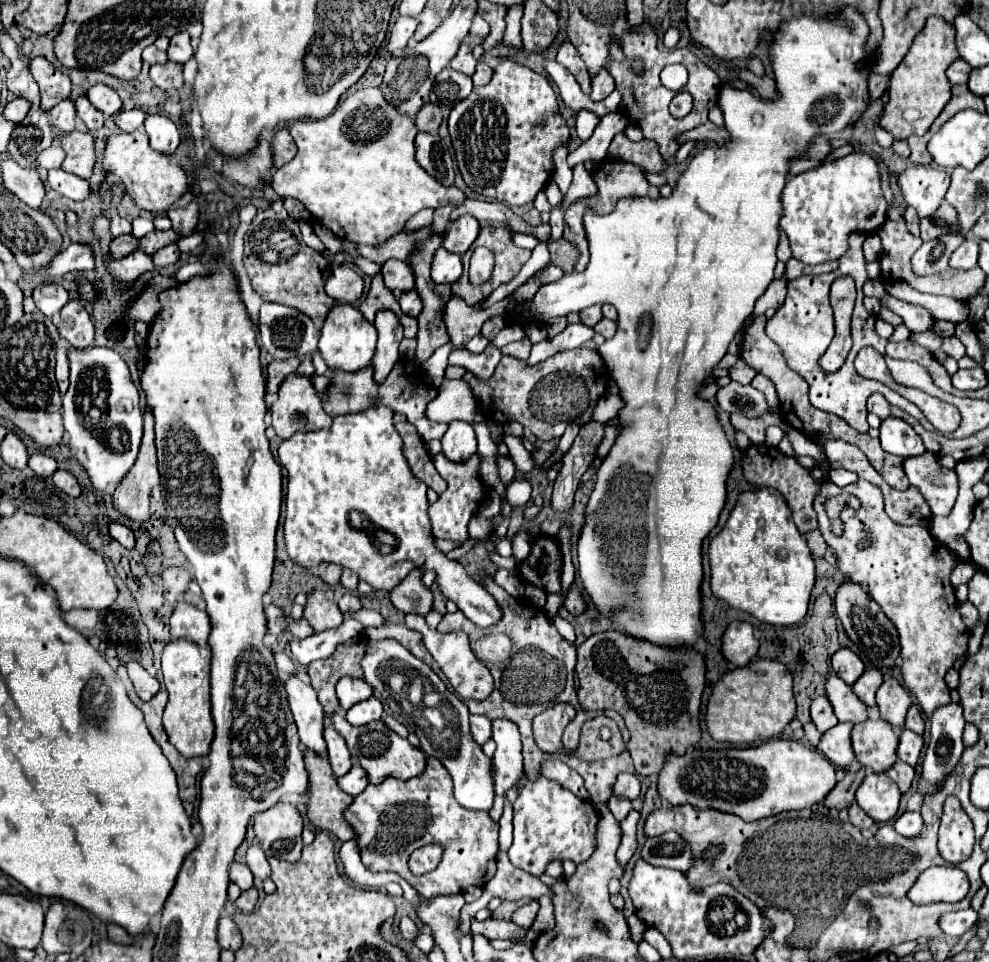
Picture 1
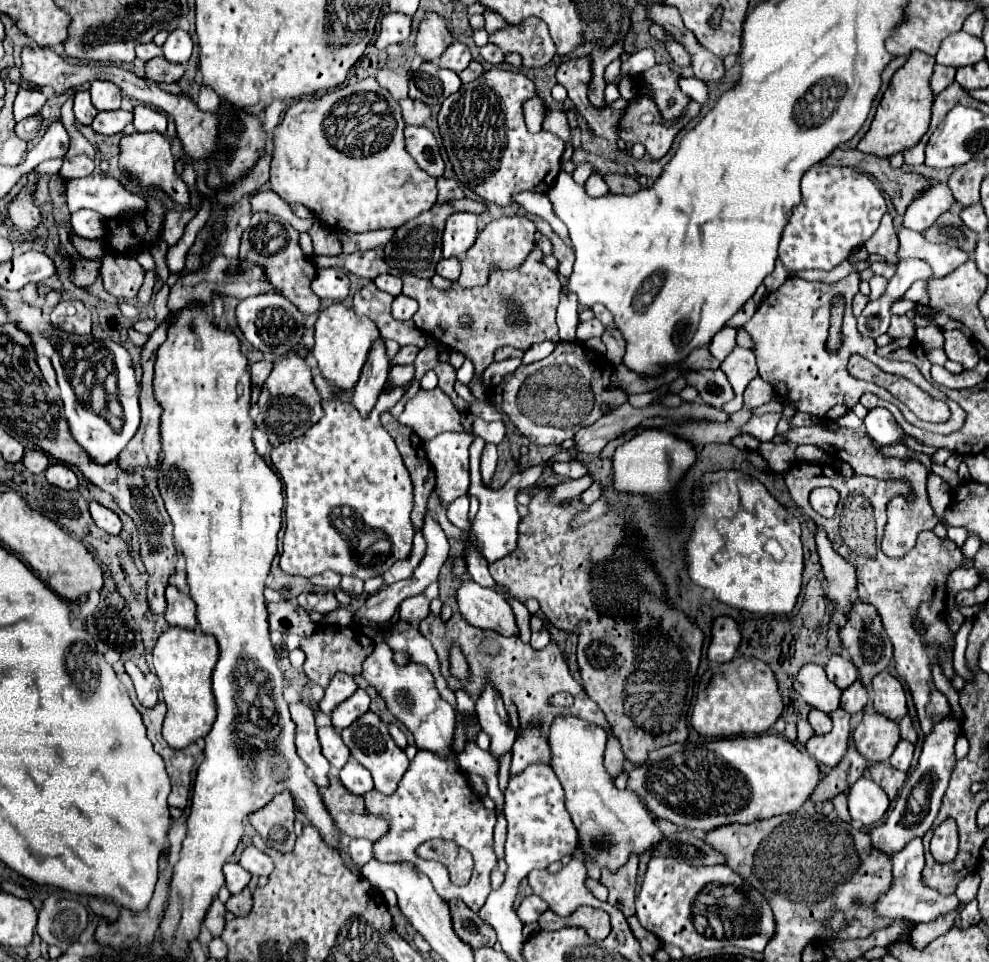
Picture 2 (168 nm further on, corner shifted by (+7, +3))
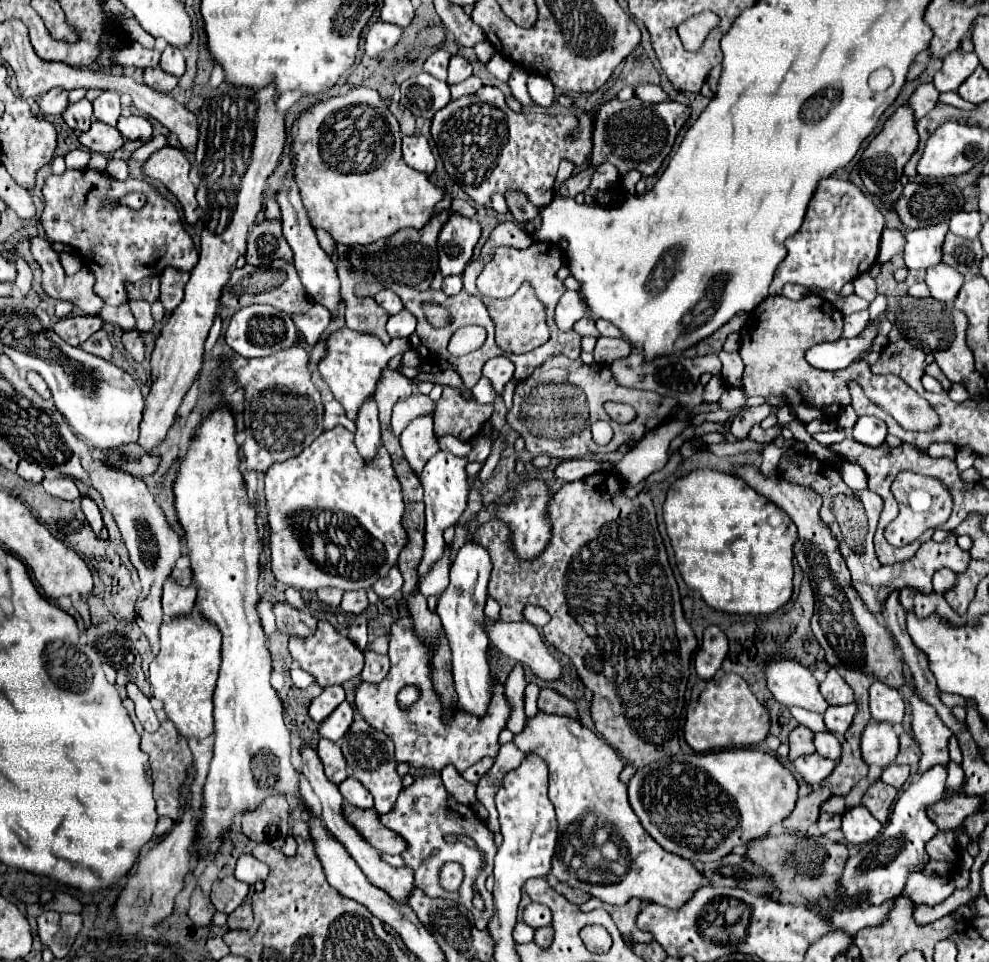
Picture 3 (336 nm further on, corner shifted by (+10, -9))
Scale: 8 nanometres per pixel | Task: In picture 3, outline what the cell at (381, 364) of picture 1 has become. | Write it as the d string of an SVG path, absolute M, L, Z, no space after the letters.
M367 401L365 409L361 409L357 417L357 433L355 433L355 445L365 459L365 463L371 463L377 455L377 449L381 447L381 431L379 431L379 419L377 419L377 403Z

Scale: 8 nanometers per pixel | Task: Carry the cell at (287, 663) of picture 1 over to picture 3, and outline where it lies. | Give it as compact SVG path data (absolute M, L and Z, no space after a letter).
M355 713L355 721L351 723L349 731L345 733L341 751L347 759L347 765L351 769L351 775L355 779L359 779L365 789L369 789L369 793L375 797L375 809L385 815L395 807L397 795L403 789L401 785L401 777L397 773L397 761L395 761L395 749L393 749L393 741L381 733L375 731L359 713Z

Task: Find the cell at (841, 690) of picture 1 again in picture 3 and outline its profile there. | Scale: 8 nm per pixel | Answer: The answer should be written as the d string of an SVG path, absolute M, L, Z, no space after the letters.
M771 657L765 663L767 689L781 705L797 705L815 713L825 713L829 707L819 693L819 683L813 673L793 659Z

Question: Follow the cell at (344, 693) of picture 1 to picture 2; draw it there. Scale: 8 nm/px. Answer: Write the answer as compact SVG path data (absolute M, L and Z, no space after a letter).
M336 673L336 677L332 677L324 699L320 701L320 711L322 713L332 713L340 703L344 703L354 691L358 689L356 681L346 675L346 673Z

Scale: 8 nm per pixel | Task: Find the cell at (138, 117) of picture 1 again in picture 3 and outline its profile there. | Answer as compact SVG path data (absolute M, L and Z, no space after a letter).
M93 121L89 131L87 133L83 131L79 135L79 143L93 153L107 155L107 153L115 153L117 149L121 149L125 141L123 141L121 133L117 133L117 127L109 127L105 123Z

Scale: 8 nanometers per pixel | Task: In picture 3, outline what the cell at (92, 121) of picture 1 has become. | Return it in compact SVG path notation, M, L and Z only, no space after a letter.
M81 99L77 103L71 103L65 113L63 113L63 119L65 123L75 129L75 131L85 131L89 129L91 121L93 121L93 107L87 99Z

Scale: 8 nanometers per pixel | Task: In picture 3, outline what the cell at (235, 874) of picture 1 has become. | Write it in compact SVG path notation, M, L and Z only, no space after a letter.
M223 877L213 883L211 903L215 905L217 911L231 913L245 901L247 891L249 891L249 887L241 881L237 881L235 877Z

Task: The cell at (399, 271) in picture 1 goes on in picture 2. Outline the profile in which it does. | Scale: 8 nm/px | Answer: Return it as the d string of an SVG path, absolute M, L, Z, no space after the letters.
M390 273L378 275L378 277L374 279L374 283L376 283L378 289L382 289L382 291L394 295L394 297L402 293L402 281L400 281L400 277L396 277L396 275L390 275Z

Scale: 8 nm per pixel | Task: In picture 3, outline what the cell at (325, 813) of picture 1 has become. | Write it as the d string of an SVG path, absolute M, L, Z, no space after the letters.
M345 805L345 817L377 851L401 855L407 849L405 839L401 839L399 833L383 827L377 809L357 809L353 805Z

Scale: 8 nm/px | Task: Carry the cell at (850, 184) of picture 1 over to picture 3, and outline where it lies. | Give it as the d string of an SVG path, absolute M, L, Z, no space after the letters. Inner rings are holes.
M827 177L819 183L819 189L807 209L805 221L801 229L785 241L787 257L775 271L773 283L769 287L769 295L781 295L785 283L799 283L803 287L821 287L839 291L845 283L859 277L863 271L867 273L877 261L881 231L885 227L885 217L873 205L863 191L851 181L839 177ZM821 201L823 212L827 202L831 203L831 213L817 215L813 203Z

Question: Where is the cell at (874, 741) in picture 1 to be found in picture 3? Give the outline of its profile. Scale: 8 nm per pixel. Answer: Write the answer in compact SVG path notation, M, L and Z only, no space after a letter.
M871 719L861 737L861 753L867 765L887 767L899 753L899 737L889 723L877 723Z

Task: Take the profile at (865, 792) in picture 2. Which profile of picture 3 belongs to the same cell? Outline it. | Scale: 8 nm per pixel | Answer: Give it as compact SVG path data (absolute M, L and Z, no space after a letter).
M863 805L849 809L843 815L843 823L841 823L841 831L845 835L845 841L853 843L853 845L873 841L879 835L881 827L883 825Z

